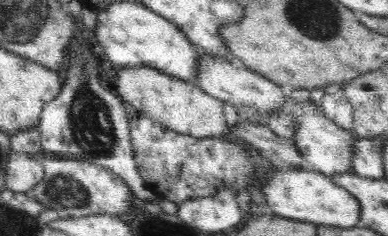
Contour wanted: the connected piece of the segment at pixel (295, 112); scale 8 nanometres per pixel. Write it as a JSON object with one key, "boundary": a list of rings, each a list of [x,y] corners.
{"boundary":[[[289,97],[287,102],[284,107],[286,118],[295,121],[292,140],[308,162],[308,167],[325,175],[352,173],[352,154],[354,154],[356,134],[352,130],[340,128],[335,122],[326,118],[321,107],[316,106],[310,98],[305,102],[298,103]]]}

